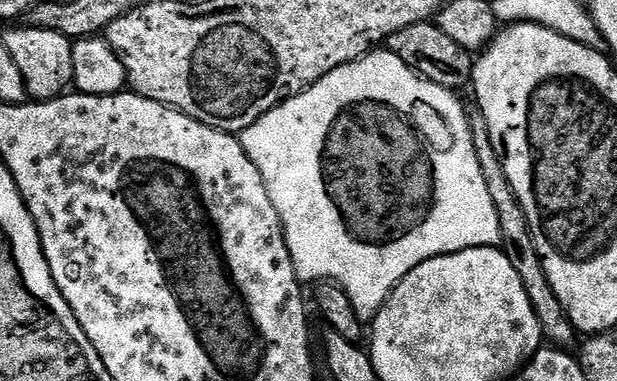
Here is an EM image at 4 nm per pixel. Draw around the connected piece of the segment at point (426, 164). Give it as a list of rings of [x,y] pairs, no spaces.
[[[373,51],[348,65],[340,65],[313,85],[309,85],[297,97],[275,105],[269,113],[262,115],[262,119],[258,119],[239,134],[240,145],[246,155],[250,155],[254,167],[258,167],[262,183],[270,195],[270,203],[274,203],[274,211],[278,211],[280,226],[284,229],[284,238],[297,277],[304,283],[335,281],[344,288],[346,295],[350,295],[354,311],[365,323],[375,318],[376,312],[384,306],[394,287],[398,287],[398,283],[402,283],[402,279],[406,279],[406,275],[410,275],[414,267],[441,257],[444,253],[500,245],[498,211],[494,211],[494,202],[490,200],[490,187],[486,187],[486,179],[482,179],[482,167],[478,167],[478,155],[474,151],[474,139],[468,126],[468,113],[455,96],[457,94],[453,90],[420,76],[415,69],[402,63],[398,55],[387,51]]]

